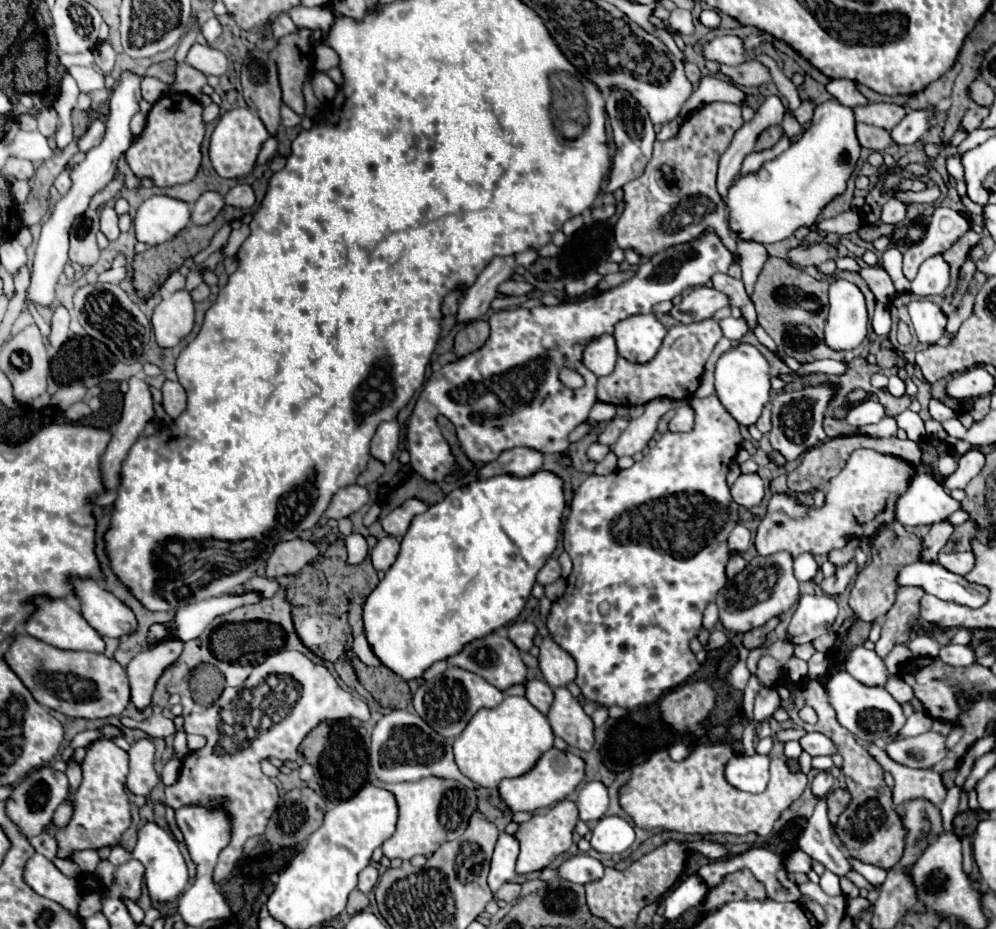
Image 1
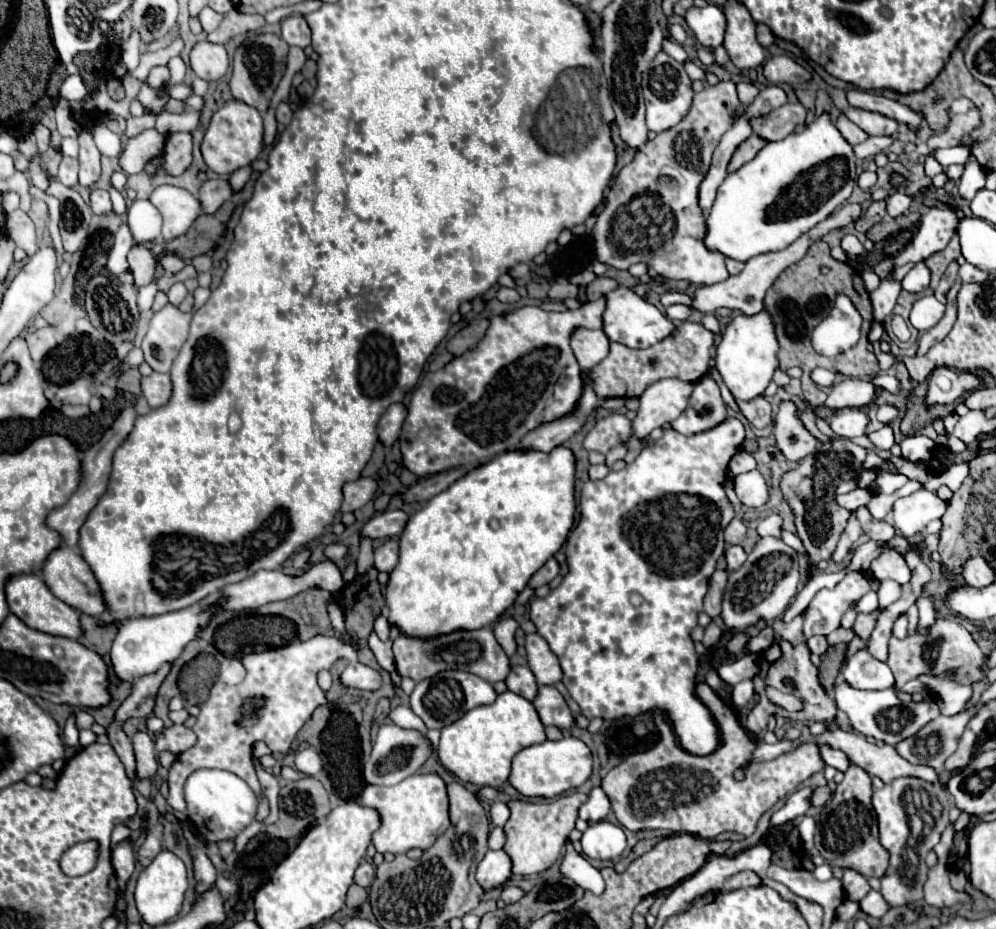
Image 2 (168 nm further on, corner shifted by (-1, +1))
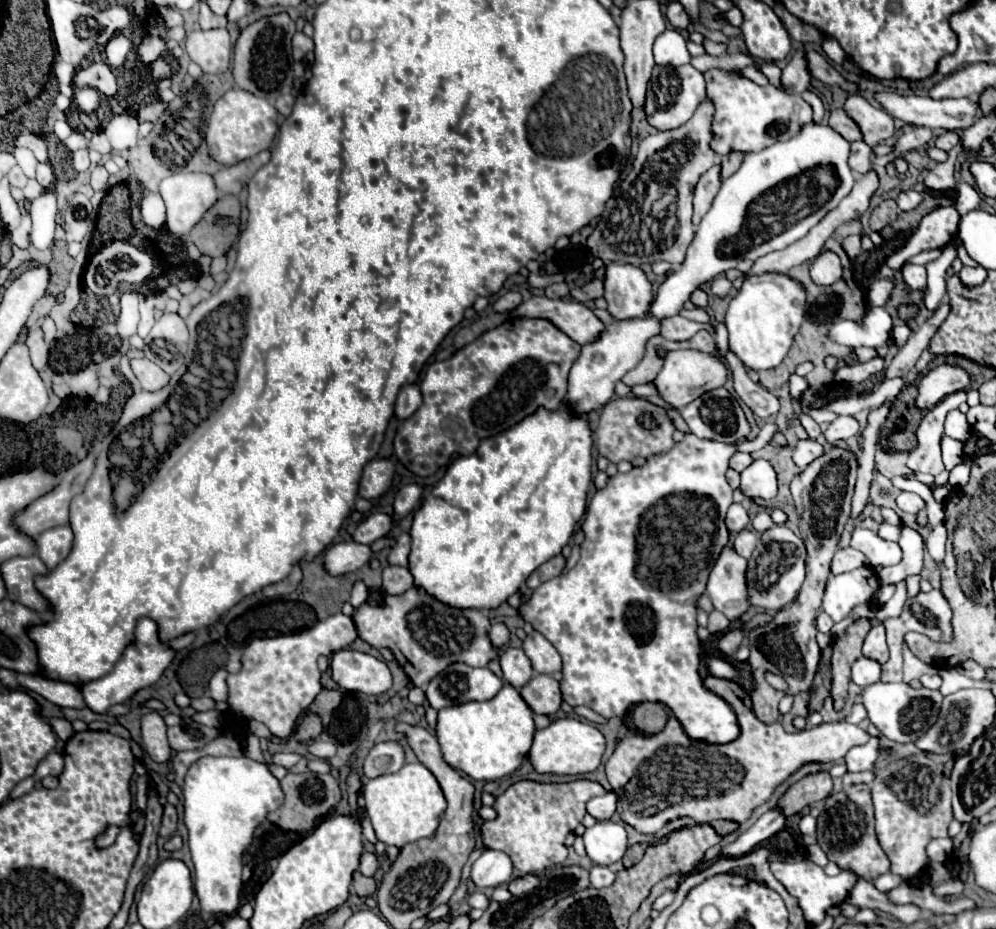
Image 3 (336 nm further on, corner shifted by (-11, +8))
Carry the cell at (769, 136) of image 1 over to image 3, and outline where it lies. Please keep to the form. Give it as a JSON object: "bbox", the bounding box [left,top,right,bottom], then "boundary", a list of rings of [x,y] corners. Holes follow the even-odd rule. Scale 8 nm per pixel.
{"bbox":[717,152,743,180],"boundary":[[[733,152],[731,156],[721,156],[717,162],[721,166],[721,180],[729,178],[733,172],[737,172],[737,168],[741,166],[743,156],[739,156],[739,152]]]}

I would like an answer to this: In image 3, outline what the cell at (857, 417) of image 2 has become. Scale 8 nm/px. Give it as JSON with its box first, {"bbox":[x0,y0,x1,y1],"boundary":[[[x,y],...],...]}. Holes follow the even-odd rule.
{"bbox":[823,416,859,444],"boundary":[[[839,416],[835,422],[829,424],[829,428],[823,432],[827,444],[835,444],[837,440],[847,440],[851,436],[859,434],[859,424],[851,416]]]}

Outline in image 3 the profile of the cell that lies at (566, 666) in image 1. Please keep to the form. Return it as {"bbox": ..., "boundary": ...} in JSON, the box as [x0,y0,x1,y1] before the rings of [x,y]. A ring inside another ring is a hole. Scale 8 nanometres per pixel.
{"bbox":[523,632,561,674],"boundary":[[[539,632],[529,634],[523,640],[523,652],[531,660],[531,666],[539,674],[553,674],[561,670],[561,656],[553,644]]]}

